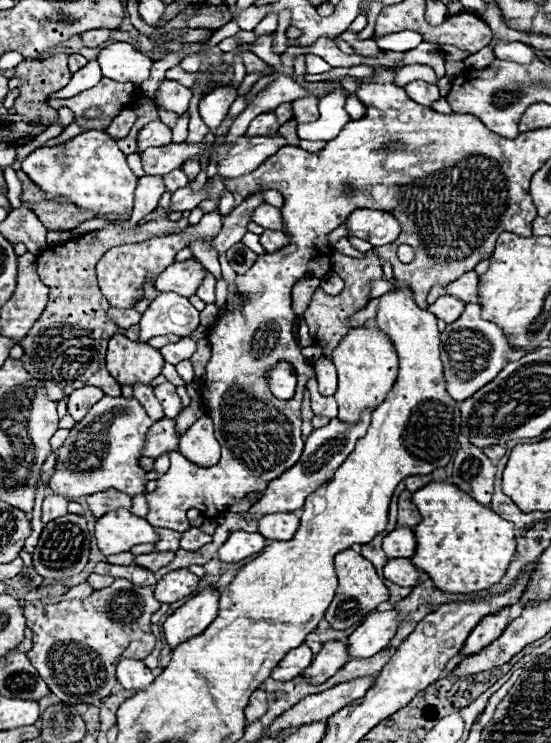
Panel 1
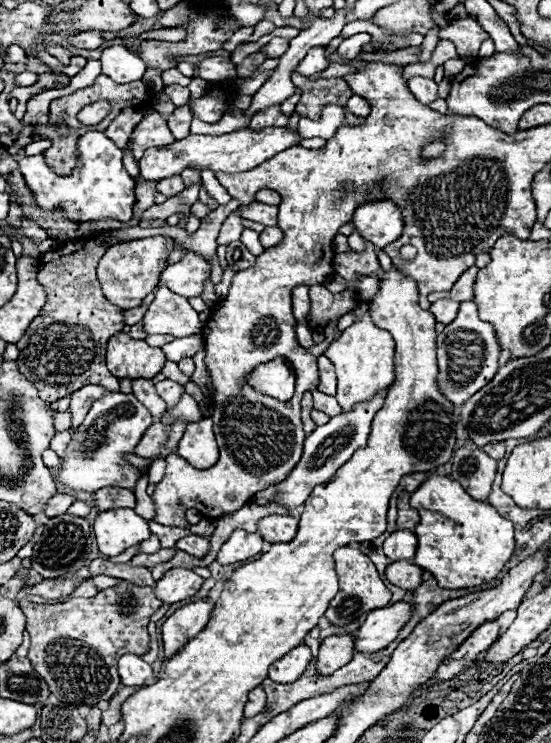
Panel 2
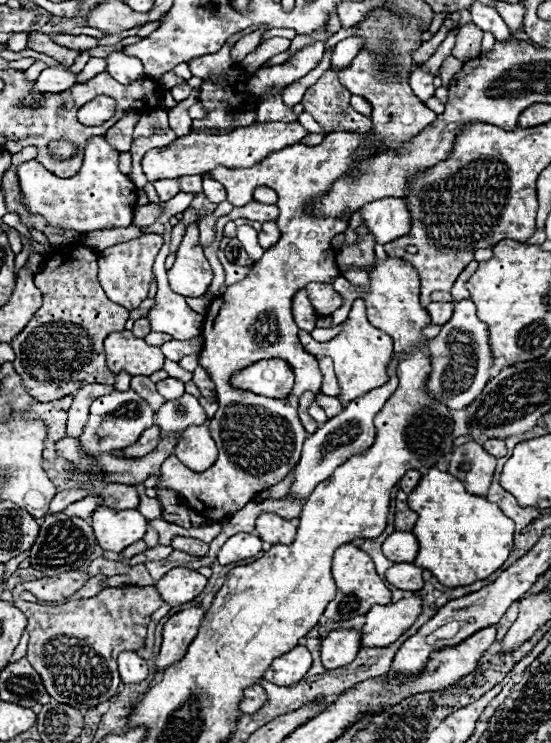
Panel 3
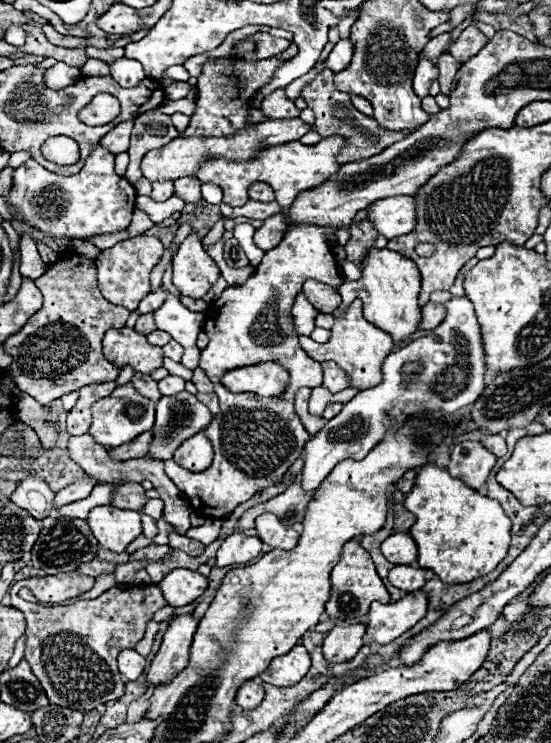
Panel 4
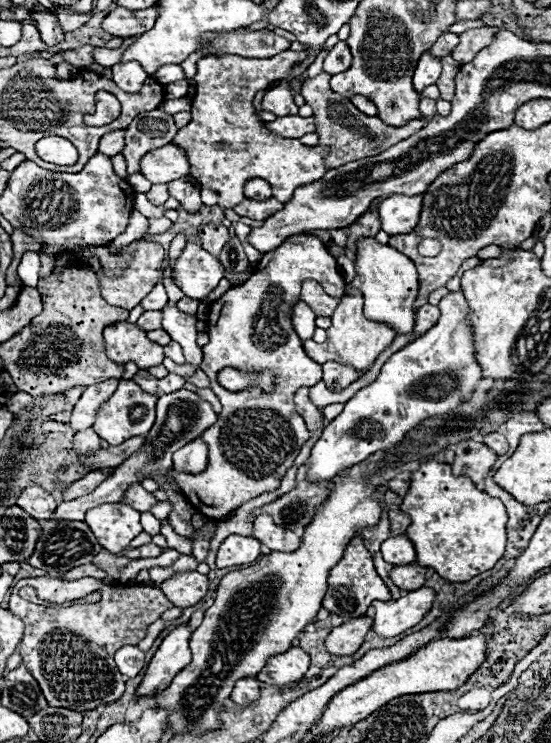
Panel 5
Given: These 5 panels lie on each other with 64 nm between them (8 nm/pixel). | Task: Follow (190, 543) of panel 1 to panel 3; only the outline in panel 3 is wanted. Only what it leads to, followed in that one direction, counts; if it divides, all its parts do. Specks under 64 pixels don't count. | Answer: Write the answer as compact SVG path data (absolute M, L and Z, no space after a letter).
M174 536L172 538L172 548L178 548L190 556L202 556L208 550L206 542L200 542L196 538L184 538L184 536Z

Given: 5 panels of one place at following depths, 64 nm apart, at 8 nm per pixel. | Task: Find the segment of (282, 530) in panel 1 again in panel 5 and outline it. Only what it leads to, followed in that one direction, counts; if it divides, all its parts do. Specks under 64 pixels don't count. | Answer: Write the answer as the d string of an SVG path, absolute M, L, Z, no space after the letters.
M256 516L254 520L254 538L258 542L266 544L270 550L278 552L294 552L300 548L300 536L292 530L286 530L282 526L276 526L270 516Z

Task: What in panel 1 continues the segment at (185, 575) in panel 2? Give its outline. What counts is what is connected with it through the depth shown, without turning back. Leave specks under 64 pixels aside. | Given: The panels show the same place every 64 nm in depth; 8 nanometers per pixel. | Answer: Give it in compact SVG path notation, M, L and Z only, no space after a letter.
M180 568L174 572L168 572L158 584L154 586L154 598L158 598L162 604L172 604L180 598L186 598L198 588L198 576L194 576L190 570Z

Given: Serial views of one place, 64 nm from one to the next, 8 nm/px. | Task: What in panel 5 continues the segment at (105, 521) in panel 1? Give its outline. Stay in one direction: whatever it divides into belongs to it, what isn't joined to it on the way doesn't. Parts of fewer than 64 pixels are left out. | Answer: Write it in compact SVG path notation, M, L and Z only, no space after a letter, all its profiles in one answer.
M100 504L86 512L84 520L96 534L98 542L112 554L122 552L134 536L142 532L140 512L128 504Z

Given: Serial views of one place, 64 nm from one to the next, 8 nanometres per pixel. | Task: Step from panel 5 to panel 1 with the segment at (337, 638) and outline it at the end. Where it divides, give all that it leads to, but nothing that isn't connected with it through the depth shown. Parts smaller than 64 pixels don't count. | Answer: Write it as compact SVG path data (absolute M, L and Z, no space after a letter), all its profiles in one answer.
M328 640L302 676L314 684L326 682L326 678L334 676L348 660L348 640Z

